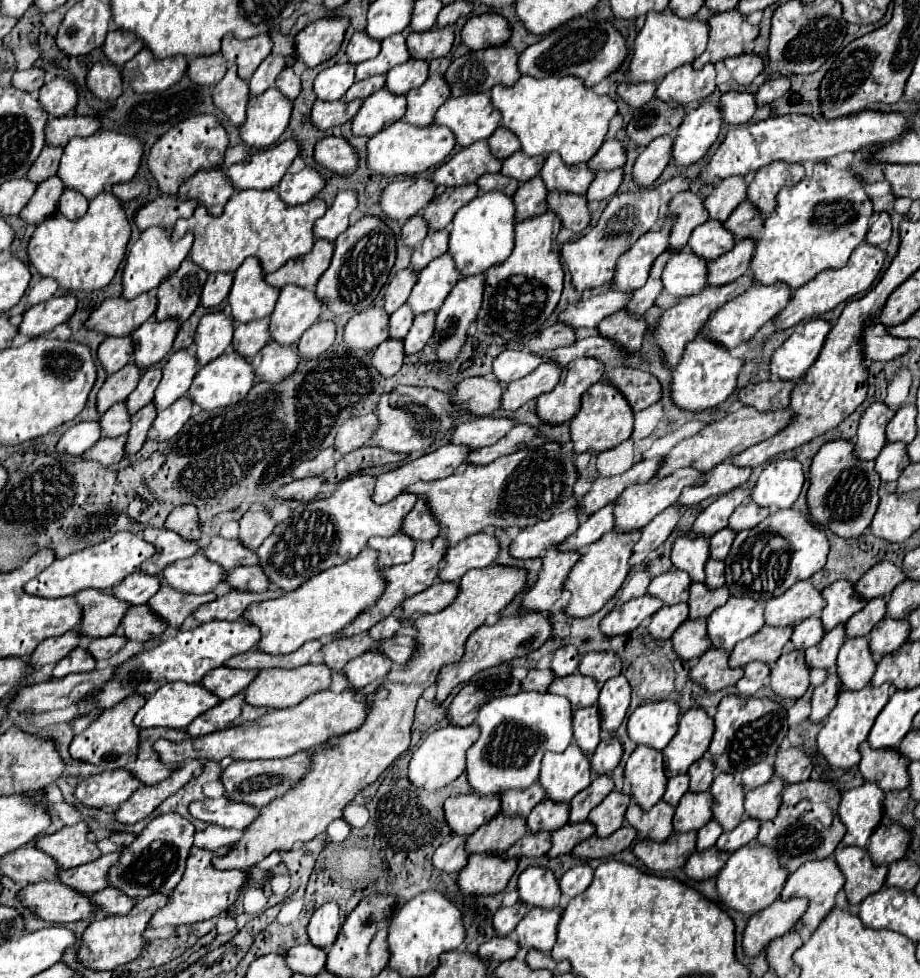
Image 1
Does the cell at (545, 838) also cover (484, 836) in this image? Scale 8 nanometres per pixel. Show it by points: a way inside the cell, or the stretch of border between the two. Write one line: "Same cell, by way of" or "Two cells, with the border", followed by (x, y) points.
Two cells, with the border (506, 854), (506, 852), (513, 845), (515, 845), (515, 843), (519, 841), (520, 838), (523, 838), (528, 832)

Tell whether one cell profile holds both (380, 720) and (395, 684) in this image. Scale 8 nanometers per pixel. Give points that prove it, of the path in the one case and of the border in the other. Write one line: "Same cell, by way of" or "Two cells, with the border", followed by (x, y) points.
Same cell, by way of (396, 702)

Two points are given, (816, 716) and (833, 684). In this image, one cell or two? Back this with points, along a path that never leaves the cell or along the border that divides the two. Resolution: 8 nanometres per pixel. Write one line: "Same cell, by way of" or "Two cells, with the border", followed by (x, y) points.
Same cell, by way of (828, 700)

